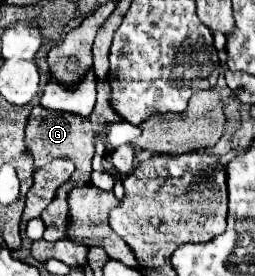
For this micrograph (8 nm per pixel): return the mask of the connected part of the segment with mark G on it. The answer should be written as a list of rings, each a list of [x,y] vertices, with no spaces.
[[[105,79],[97,81],[97,103],[95,103],[93,113],[85,119],[75,117],[73,113],[59,113],[59,111],[51,111],[51,109],[41,109],[41,105],[33,109],[25,133],[27,133],[27,147],[35,157],[35,165],[47,165],[53,159],[65,157],[65,159],[71,159],[77,167],[73,177],[57,189],[55,199],[49,203],[49,207],[41,215],[43,221],[47,223],[47,231],[45,231],[47,241],[59,241],[59,217],[61,217],[61,209],[67,209],[67,193],[79,185],[91,183],[91,173],[93,173],[91,159],[95,155],[95,137],[105,139],[107,137],[105,127],[109,123],[119,123],[119,121],[123,121],[123,117],[119,117],[115,113],[115,109],[111,109],[111,85]]]

